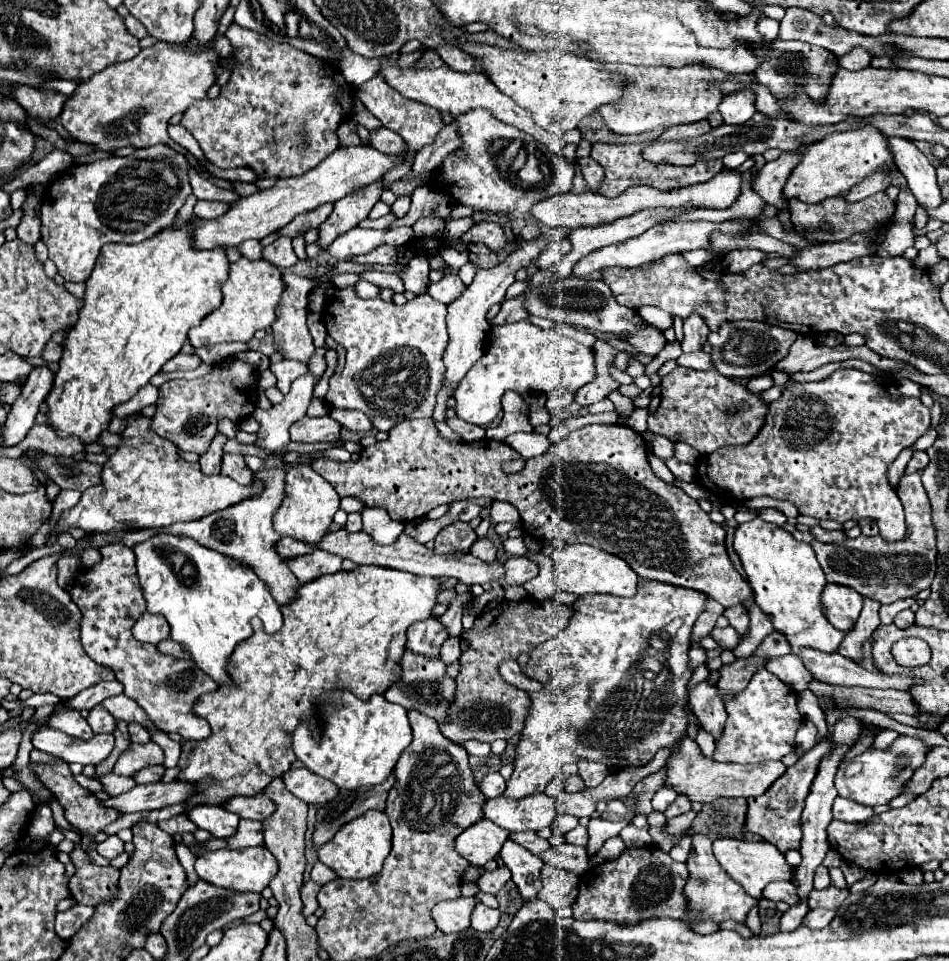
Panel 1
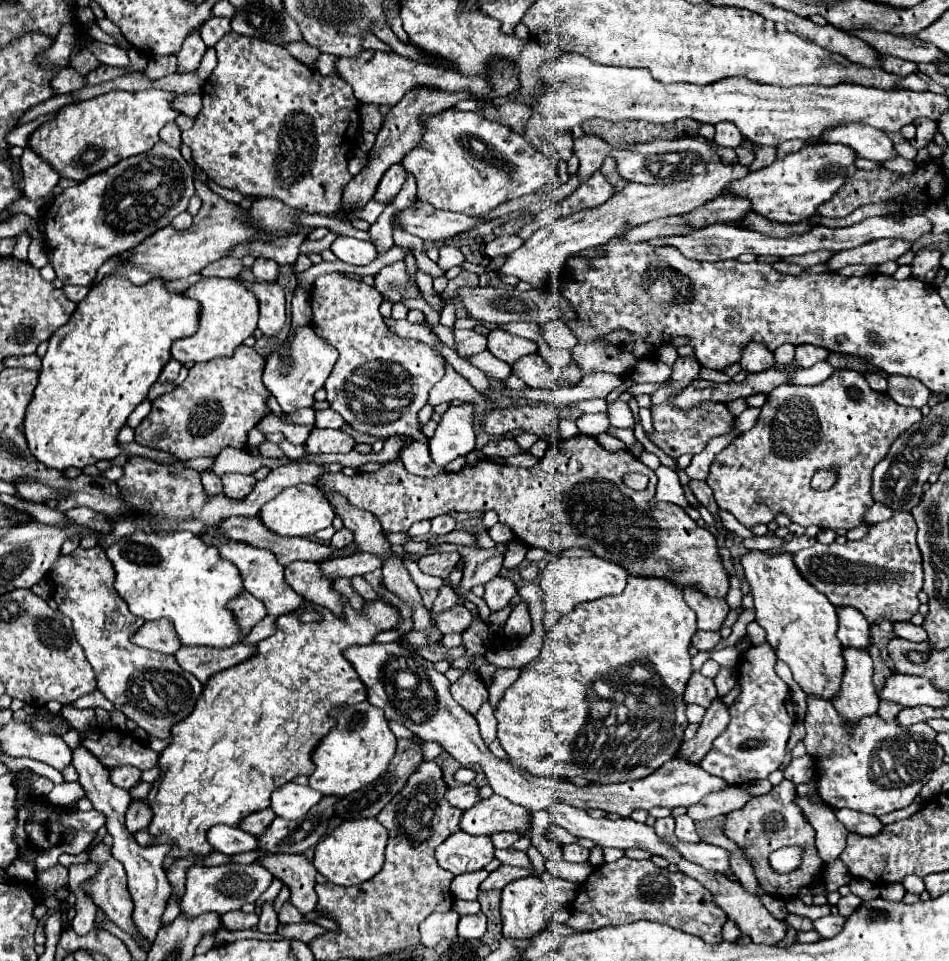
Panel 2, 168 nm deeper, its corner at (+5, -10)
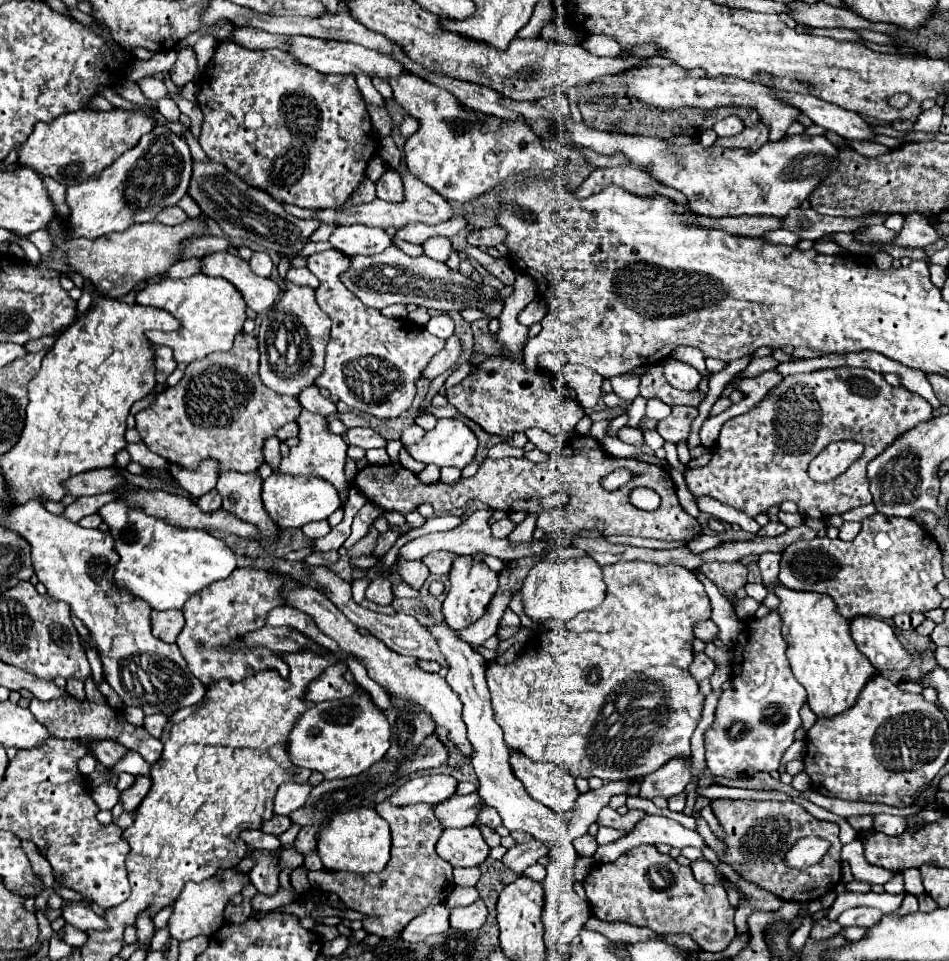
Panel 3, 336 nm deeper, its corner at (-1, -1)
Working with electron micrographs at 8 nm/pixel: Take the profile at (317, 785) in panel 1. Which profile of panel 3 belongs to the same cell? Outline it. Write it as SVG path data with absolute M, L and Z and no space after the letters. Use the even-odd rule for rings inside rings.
M286 782L286 784L282 784L276 792L276 798L274 798L274 812L288 816L290 812L302 808L306 804L312 788L314 786L310 782L304 782L304 784Z

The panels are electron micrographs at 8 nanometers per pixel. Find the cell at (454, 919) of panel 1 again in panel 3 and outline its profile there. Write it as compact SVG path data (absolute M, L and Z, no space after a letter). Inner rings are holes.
M436 904L436 906L428 906L428 910L424 910L406 926L402 940L422 942L428 936L442 934L446 930L450 930L450 910L446 904Z

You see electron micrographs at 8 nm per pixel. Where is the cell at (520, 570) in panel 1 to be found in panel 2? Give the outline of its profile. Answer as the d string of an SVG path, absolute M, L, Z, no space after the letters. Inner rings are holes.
M502 575L494 577L494 579L488 581L484 587L486 587L484 601L486 601L486 605L490 607L492 613L504 609L504 607L510 603L510 599L516 595L516 587L514 587L514 583L508 581L508 579L502 577Z

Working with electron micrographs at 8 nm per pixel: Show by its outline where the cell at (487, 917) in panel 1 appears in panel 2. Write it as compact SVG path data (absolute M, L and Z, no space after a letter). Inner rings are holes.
M462 915L458 923L458 935L462 939L480 939L486 933L486 915Z

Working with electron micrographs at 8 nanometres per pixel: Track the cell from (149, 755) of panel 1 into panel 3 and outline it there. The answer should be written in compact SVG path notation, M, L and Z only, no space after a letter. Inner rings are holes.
M32 698L30 712L56 738L72 738L72 740L88 740L88 742L114 740L114 742L124 744L128 750L134 750L134 752L142 754L142 758L150 764L160 760L162 742L158 738L150 736L146 728L132 726L130 722L126 722L126 718L122 716L120 710L114 710L106 704L100 706L100 704L94 704L94 702L72 702L72 698L58 698L58 700L50 700L50 702L42 702L38 698Z

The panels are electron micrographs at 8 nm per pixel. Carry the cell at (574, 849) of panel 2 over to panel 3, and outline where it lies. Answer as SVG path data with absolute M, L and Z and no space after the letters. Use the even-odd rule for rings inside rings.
M584 834L584 836L580 836L580 838L574 840L574 848L576 848L576 852L580 856L592 856L596 852L596 848L598 848L598 842L596 842L594 836Z

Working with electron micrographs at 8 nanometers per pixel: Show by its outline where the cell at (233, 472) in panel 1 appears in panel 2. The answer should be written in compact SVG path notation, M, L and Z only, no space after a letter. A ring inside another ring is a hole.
M224 473L220 479L224 485L224 495L236 501L242 501L244 497L248 497L256 483L252 475L242 475L242 473Z

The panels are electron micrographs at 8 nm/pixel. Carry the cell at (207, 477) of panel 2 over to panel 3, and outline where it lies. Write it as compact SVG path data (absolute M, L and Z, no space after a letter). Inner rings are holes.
M210 490L210 492L206 492L206 494L200 496L196 502L198 502L200 510L204 510L204 512L212 512L212 510L216 510L216 508L222 506L222 498L220 498L218 490Z

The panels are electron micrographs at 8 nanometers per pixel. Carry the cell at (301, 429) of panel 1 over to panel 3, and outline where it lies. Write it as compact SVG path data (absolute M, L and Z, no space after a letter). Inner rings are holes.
M348 428L346 430L346 440L348 440L348 444L360 446L364 450L386 446L386 440L380 434L376 434L372 428Z

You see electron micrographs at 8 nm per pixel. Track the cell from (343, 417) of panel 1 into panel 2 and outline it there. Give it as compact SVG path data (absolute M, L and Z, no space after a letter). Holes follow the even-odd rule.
M320 409L320 411L316 411L316 427L340 429L342 425L344 425L344 419L336 411L332 411L332 409Z

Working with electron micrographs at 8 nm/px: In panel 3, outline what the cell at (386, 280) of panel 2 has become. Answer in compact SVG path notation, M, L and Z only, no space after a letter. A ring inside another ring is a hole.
M388 246L382 254L376 256L354 256L350 270L342 274L342 282L370 308L384 308L390 304L416 304L452 312L466 308L486 308L490 304L504 302L504 298L500 298L500 290L482 282L474 282L470 276L462 276L460 272L450 270L442 262L430 260L428 256L410 258L396 246Z

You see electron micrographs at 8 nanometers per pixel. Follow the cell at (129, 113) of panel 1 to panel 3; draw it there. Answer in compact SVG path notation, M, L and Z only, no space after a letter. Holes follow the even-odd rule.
M138 106L138 110L124 110L124 108L112 108L108 112L102 110L76 110L76 112L66 112L62 116L58 116L52 122L40 122L34 126L32 134L28 136L28 140L20 146L20 158L18 162L22 166L28 166L40 174L52 176L56 182L70 186L70 184L80 184L82 180L102 172L108 164L112 164L118 156L122 156L126 150L134 148L138 144L138 140L148 134L150 130L154 130L154 126L158 124L156 118L152 114L158 114L156 106Z

